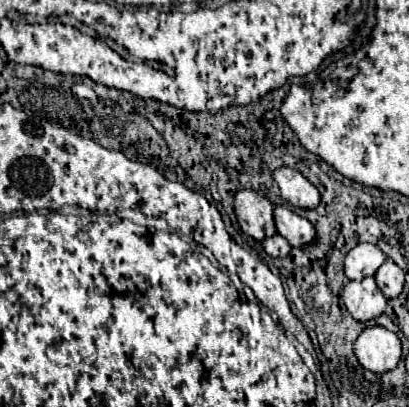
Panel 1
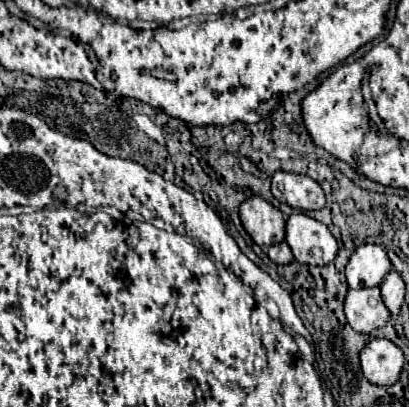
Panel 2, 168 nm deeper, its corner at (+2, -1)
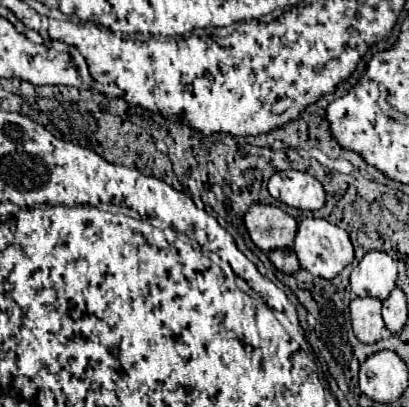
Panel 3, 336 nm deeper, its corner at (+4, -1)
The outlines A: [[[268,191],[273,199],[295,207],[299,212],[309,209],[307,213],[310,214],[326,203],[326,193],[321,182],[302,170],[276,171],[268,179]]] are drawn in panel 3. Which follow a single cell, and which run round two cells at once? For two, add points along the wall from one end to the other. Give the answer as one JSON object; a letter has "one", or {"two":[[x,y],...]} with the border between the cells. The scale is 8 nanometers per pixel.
{"A":"one"}

